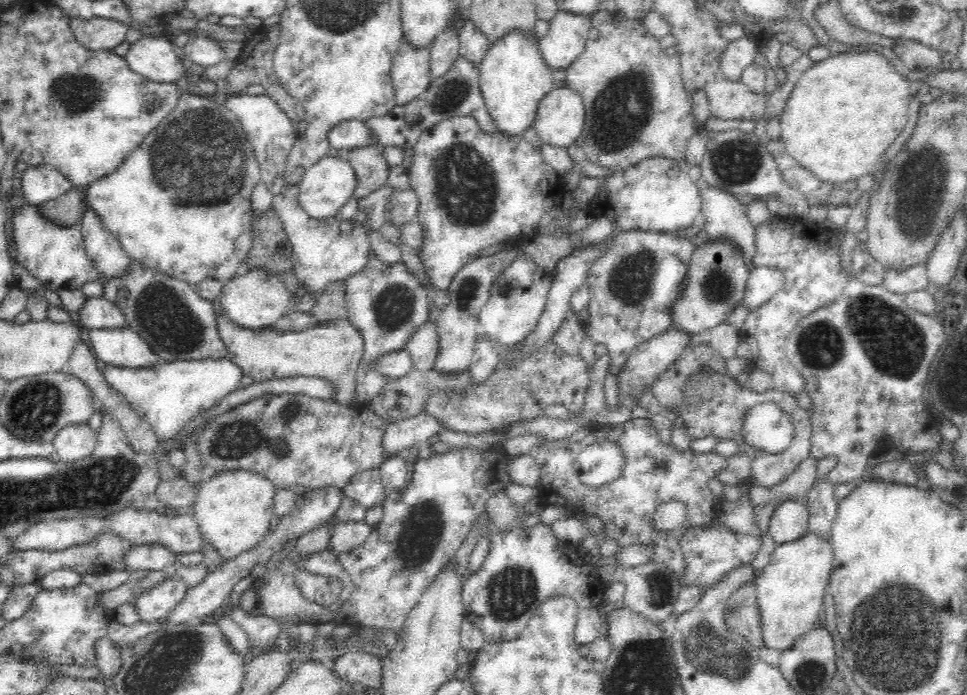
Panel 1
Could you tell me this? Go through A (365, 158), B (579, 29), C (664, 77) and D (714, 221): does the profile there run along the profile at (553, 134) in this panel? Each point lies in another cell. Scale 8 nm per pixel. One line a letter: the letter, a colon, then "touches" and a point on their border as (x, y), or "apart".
A: apart
B: apart
C: touches (584, 111)
D: apart

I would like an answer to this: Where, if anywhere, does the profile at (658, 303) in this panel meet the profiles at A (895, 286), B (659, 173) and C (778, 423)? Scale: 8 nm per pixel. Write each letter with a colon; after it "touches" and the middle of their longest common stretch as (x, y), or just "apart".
A: apart
B: touches (643, 230)
C: apart

